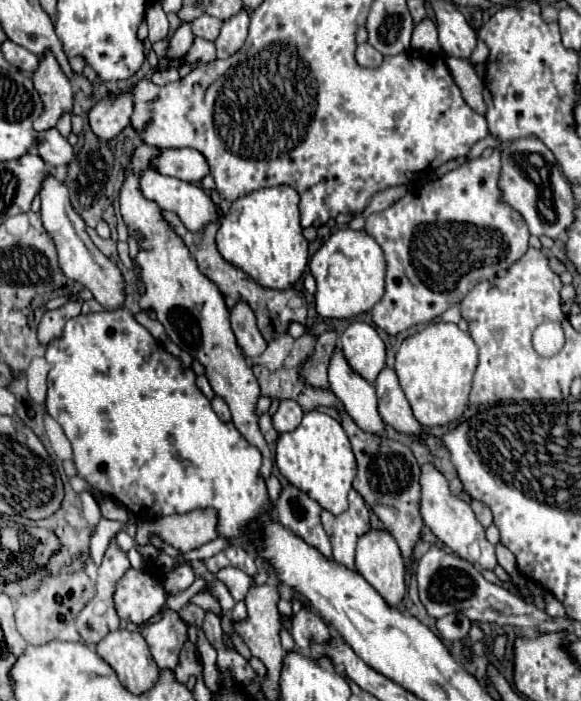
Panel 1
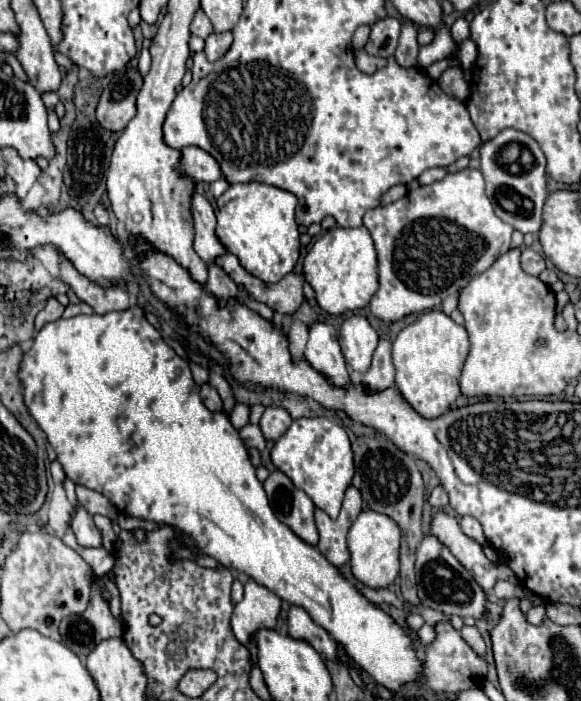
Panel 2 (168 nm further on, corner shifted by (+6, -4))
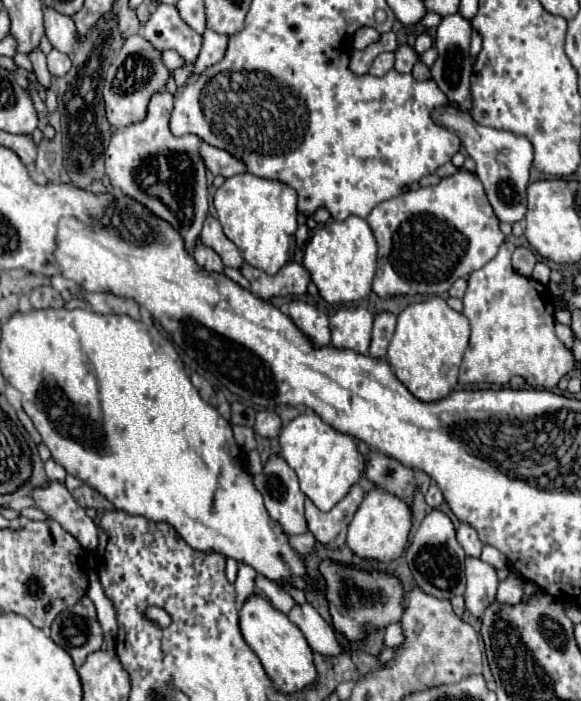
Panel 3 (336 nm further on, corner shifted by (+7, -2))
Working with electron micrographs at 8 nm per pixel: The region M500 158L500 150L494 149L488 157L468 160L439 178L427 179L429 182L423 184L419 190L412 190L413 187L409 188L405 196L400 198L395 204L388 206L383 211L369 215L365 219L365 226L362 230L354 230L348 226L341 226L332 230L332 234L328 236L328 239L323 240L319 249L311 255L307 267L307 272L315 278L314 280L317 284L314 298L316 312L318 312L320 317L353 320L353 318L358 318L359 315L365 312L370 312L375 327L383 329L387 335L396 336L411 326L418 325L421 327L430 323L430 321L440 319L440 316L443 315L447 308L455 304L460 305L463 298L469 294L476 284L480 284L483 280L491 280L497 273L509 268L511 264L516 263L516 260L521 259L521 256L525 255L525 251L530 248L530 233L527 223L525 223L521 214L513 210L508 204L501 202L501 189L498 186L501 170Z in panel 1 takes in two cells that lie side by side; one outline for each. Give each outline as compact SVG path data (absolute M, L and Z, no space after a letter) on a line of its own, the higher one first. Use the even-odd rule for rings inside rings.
M494 149L492 154L488 157L478 157L474 160L468 160L439 178L427 179L429 182L423 184L419 190L412 190L413 187L409 188L405 196L400 198L395 204L388 206L383 211L375 212L365 219L364 230L367 234L373 236L375 242L381 246L386 263L385 294L383 294L383 298L381 298L370 311L375 327L383 329L387 335L396 336L404 332L404 330L406 331L411 326L418 325L421 327L430 323L430 321L436 321L436 319L440 319L440 316L443 315L443 312L445 312L447 308L455 304L460 305L463 298L469 294L470 290L474 288L476 284L480 284L483 280L491 280L497 273L500 273L503 269L509 268L511 264L516 263L516 260L521 259L521 256L525 255L525 251L530 248L529 229L519 212L513 210L508 204L501 202L501 189L498 186L501 170L500 158L500 150Z
M341 226L332 230L311 255L307 272L315 278L316 312L321 318L350 319L369 313L385 294L386 263L381 246L364 229Z

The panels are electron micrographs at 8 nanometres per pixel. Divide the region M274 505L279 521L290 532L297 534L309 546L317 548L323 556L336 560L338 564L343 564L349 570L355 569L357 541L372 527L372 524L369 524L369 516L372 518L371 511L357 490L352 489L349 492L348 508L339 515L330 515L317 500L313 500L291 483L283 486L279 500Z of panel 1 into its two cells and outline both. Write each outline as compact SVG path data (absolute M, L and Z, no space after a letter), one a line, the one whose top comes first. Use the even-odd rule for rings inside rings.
M288 483L283 486L274 505L277 517L285 528L297 534L309 546L317 548L323 556L332 559L331 541L320 518L324 508L317 500Z
M352 489L348 494L348 508L339 515L330 515L327 510L321 512L320 518L324 530L329 535L332 547L332 559L354 570L354 560L359 537L369 532L372 514L365 505L363 497Z

